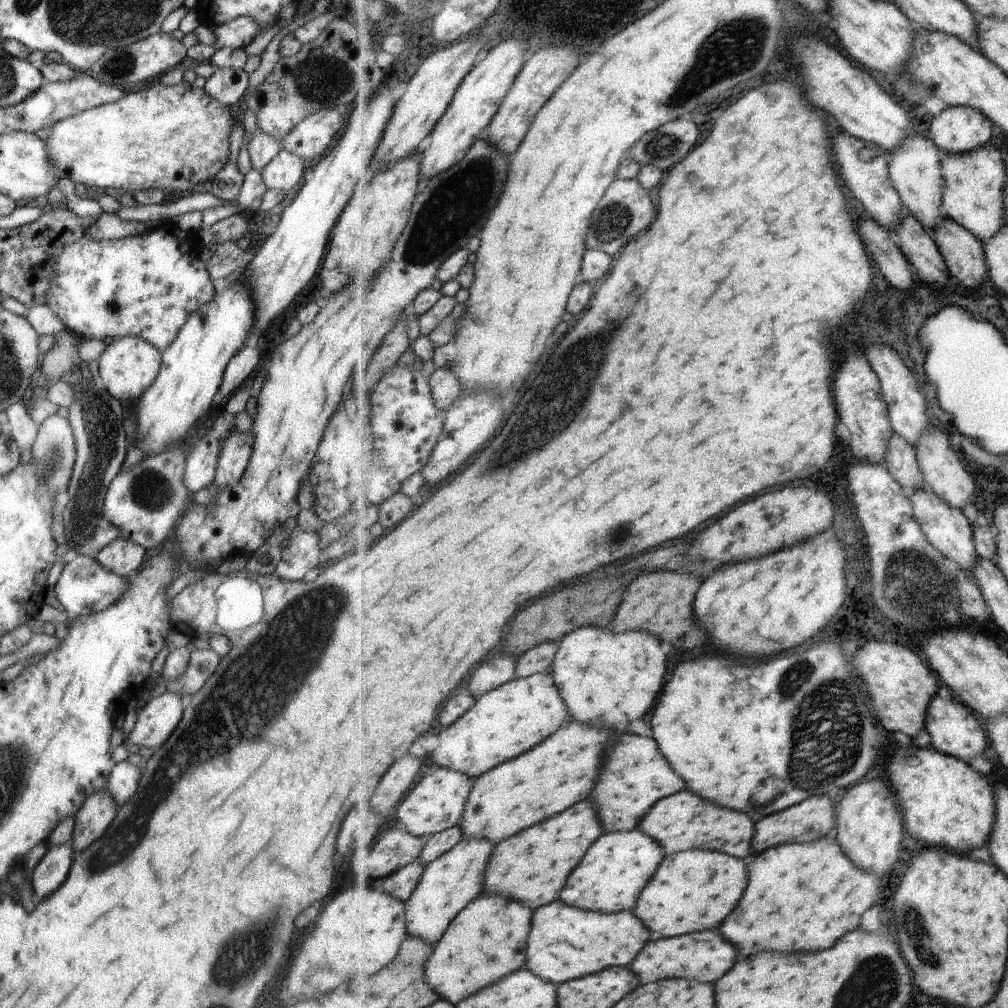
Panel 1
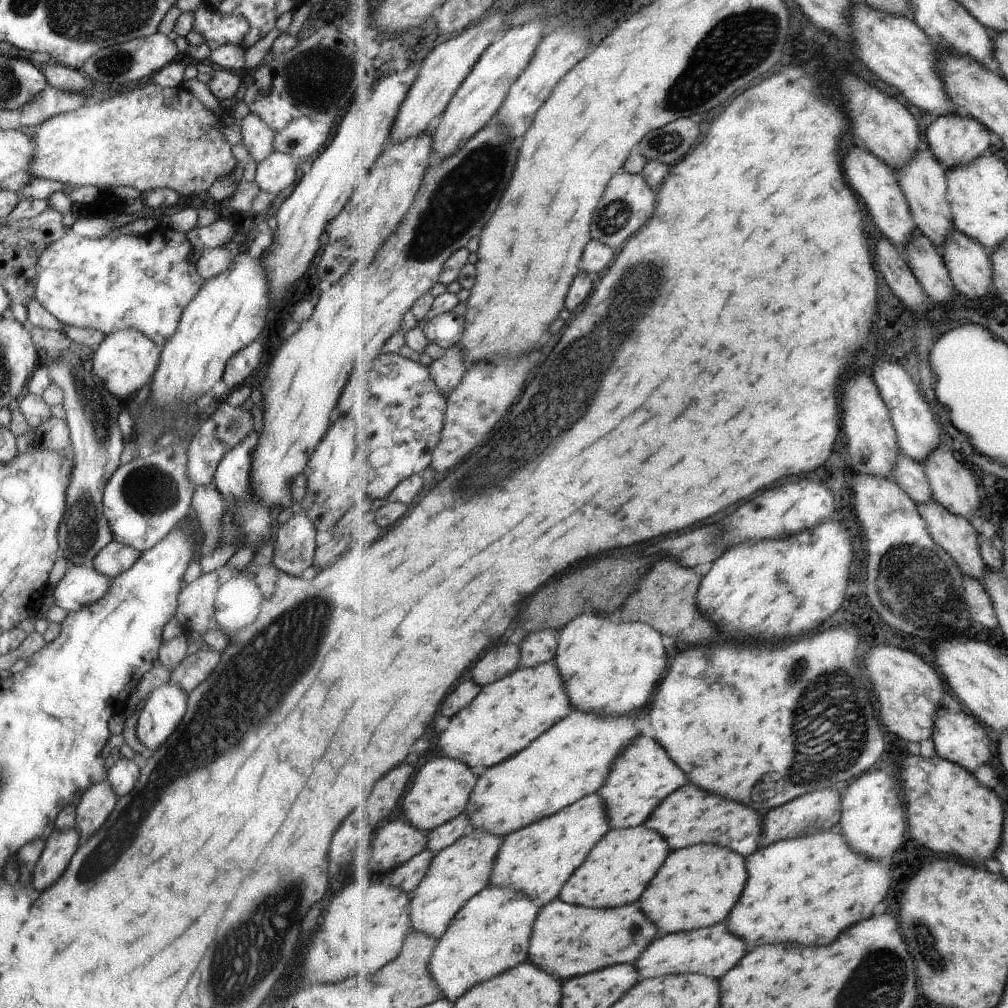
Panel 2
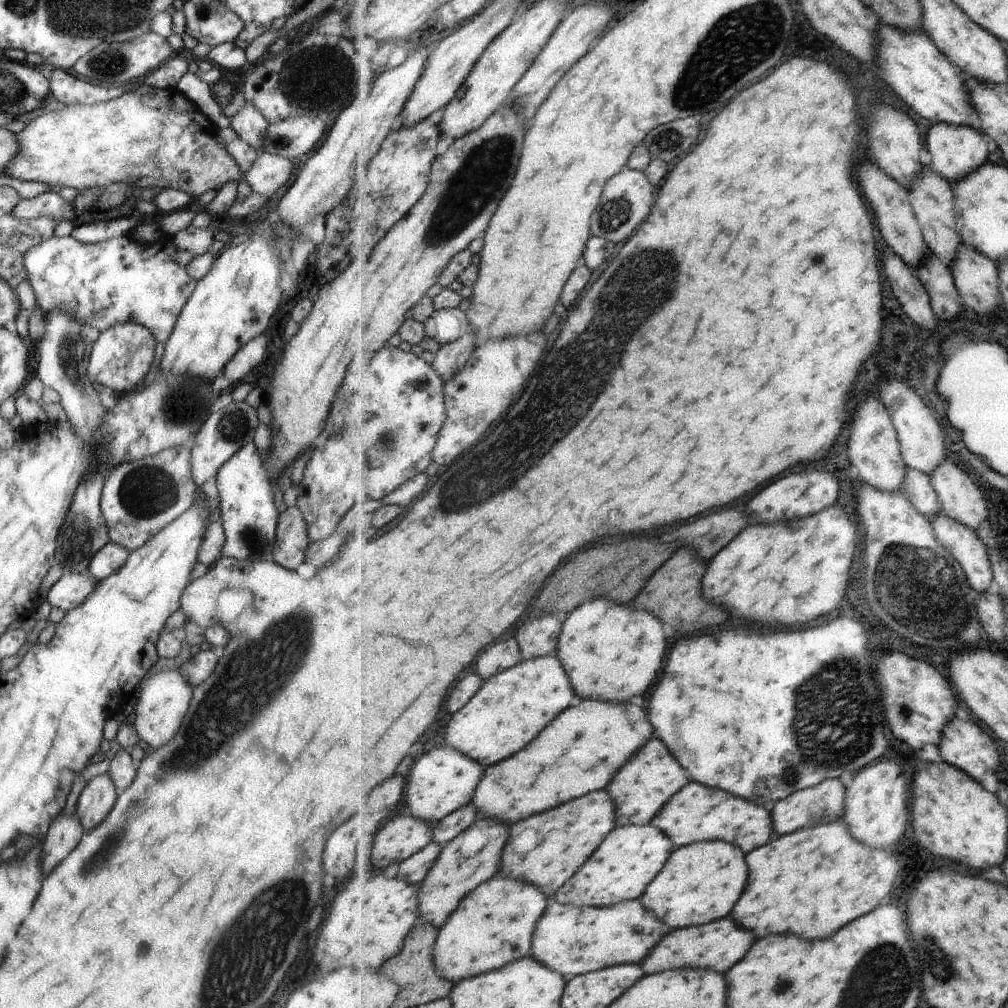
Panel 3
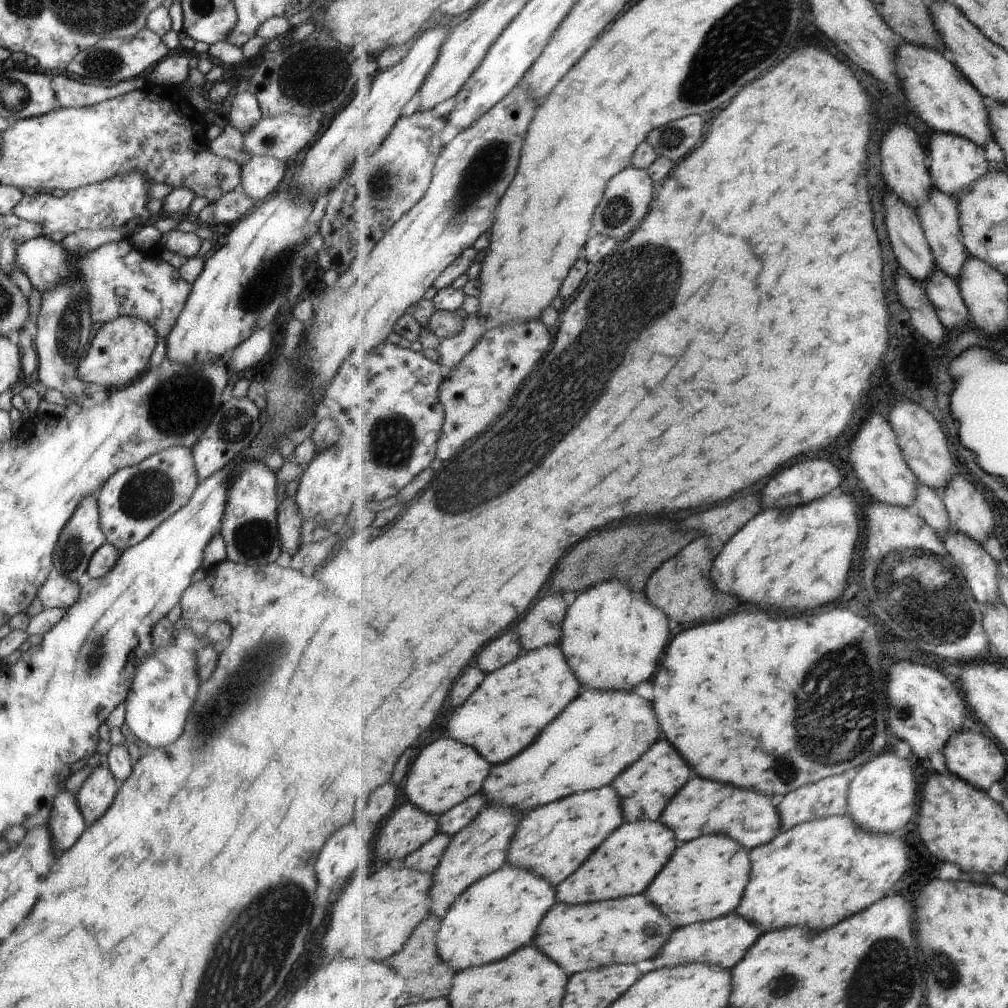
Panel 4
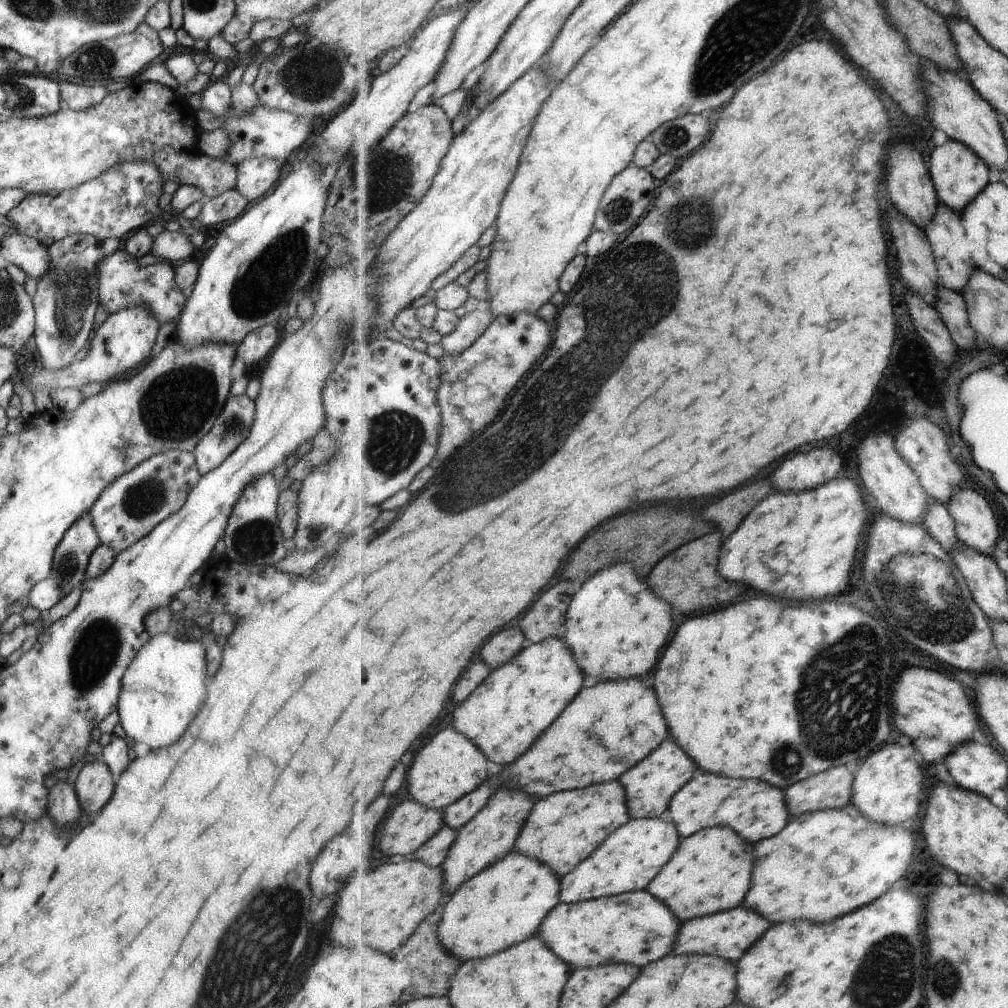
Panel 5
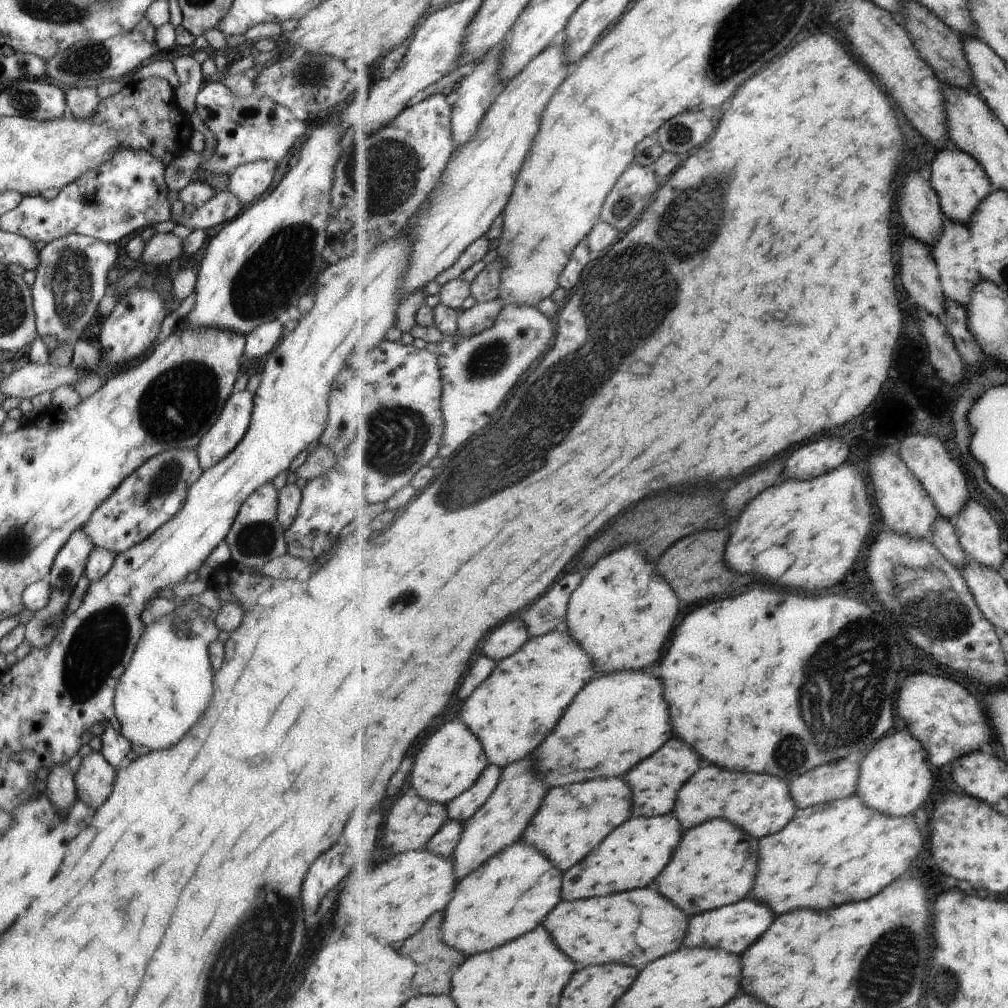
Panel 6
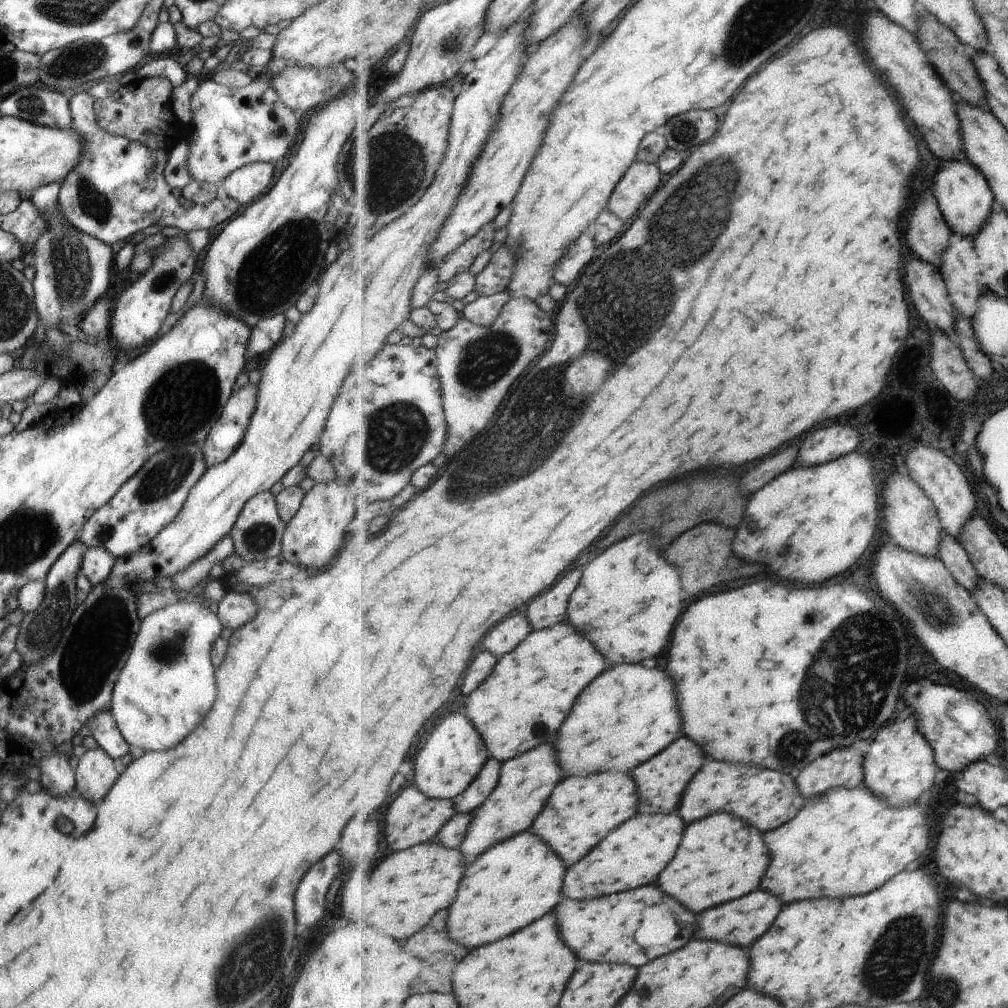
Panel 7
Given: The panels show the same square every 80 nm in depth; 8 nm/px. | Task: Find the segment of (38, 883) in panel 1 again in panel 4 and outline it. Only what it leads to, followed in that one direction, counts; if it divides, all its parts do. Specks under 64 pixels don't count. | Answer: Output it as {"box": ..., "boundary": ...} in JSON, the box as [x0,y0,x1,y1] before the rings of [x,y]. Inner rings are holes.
{"box":[47,790,86,854],"boundary":[[[63,790],[54,797],[47,825],[52,832],[52,844],[58,854],[76,844],[76,840],[84,832],[86,824],[83,814],[69,791]]]}

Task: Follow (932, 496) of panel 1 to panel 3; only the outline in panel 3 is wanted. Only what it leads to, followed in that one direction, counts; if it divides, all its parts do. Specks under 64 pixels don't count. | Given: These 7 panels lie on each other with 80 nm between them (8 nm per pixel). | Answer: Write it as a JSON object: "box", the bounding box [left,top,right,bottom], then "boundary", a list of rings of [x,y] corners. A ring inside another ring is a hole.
{"box":[929,512,997,594],"boundary":[[[946,512],[929,519],[939,541],[962,563],[971,585],[979,594],[997,591],[989,548],[976,531]]]}

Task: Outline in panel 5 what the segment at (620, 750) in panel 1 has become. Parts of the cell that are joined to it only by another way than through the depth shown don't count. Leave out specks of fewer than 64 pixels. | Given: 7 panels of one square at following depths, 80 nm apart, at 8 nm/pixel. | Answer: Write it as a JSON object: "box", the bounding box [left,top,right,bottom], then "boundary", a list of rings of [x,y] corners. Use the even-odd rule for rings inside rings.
{"box":[620,740,698,818],"boundary":[[[666,740],[644,764],[638,764],[628,774],[620,778],[628,792],[628,806],[632,812],[632,818],[660,818],[668,812],[670,800],[690,782],[696,778],[698,764],[674,742]]]}

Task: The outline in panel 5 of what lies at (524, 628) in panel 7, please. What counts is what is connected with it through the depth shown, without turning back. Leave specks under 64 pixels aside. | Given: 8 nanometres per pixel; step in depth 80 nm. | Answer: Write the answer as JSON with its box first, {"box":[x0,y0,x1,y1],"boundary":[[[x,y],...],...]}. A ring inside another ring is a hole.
{"box":[482,628,527,670],"boundary":[[[510,628],[496,634],[482,652],[482,660],[498,670],[504,664],[510,664],[527,646],[527,638],[522,628]]]}

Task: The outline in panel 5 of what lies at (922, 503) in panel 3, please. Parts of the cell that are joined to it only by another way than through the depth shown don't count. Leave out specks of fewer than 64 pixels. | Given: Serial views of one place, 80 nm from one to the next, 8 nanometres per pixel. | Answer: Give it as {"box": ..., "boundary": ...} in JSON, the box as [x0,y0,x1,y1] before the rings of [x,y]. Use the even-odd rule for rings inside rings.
{"box":[925,497,959,552],"boundary":[[[932,497],[933,503],[930,503],[925,514],[927,529],[940,541],[950,552],[958,544],[959,534],[954,516],[950,512],[949,506]]]}

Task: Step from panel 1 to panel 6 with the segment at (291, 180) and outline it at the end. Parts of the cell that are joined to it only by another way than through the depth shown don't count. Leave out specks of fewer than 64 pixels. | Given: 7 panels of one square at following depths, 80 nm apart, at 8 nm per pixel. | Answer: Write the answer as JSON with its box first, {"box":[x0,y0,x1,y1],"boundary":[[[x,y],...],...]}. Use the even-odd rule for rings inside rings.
{"box":[227,160,277,204],"boundary":[[[255,160],[237,166],[230,172],[227,190],[245,204],[256,201],[274,182],[277,162],[273,160]]]}

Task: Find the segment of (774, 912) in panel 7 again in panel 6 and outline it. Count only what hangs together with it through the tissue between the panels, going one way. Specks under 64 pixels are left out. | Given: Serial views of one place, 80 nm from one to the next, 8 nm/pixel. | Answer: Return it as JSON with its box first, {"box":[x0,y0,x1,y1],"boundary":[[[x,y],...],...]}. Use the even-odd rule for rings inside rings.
{"box":[685,896,776,955],"boundary":[[[749,896],[735,905],[713,910],[692,918],[685,946],[692,948],[718,948],[735,955],[743,955],[767,934],[774,922],[776,922],[774,912],[766,904],[756,902],[754,897]]]}

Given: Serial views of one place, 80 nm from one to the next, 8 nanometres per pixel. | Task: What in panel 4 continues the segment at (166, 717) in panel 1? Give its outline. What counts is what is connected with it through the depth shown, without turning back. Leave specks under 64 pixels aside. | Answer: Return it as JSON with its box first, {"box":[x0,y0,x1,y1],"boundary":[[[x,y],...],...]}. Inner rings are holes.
{"box":[125,643,200,748],"boundary":[[[175,643],[161,649],[154,648],[153,654],[140,662],[133,676],[130,692],[125,700],[125,723],[128,724],[128,728],[135,734],[137,740],[150,744],[152,748],[170,744],[184,730],[184,724],[186,724],[188,713],[196,700],[200,683],[197,675],[197,652],[194,652],[193,649],[179,647]]]}

